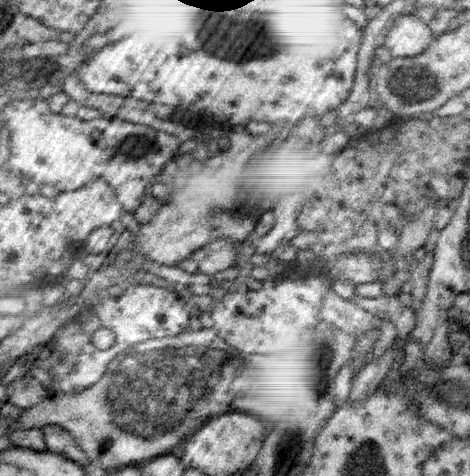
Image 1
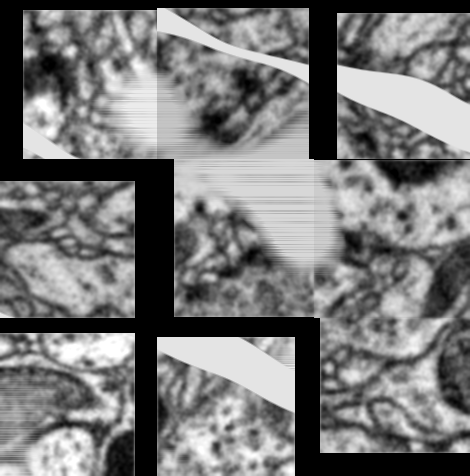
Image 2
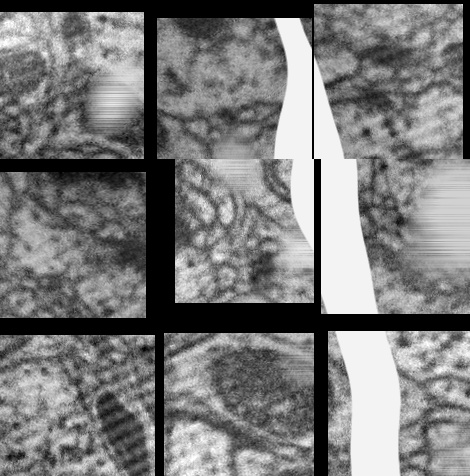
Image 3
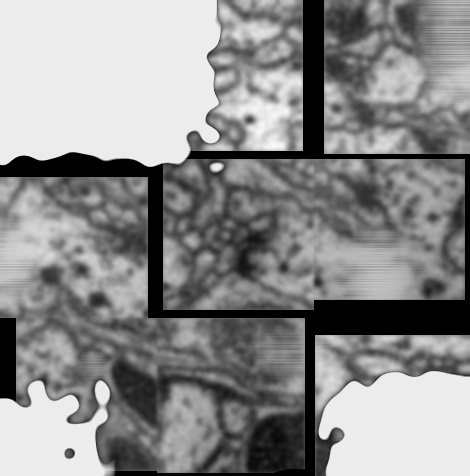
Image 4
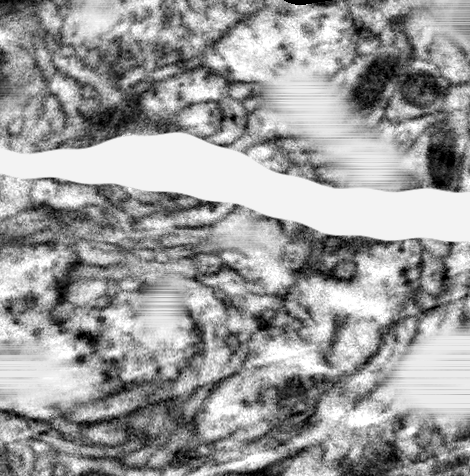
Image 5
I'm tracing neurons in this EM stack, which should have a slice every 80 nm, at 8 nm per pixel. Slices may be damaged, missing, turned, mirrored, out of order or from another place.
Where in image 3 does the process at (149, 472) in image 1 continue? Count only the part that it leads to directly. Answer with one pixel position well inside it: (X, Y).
(252, 463)

